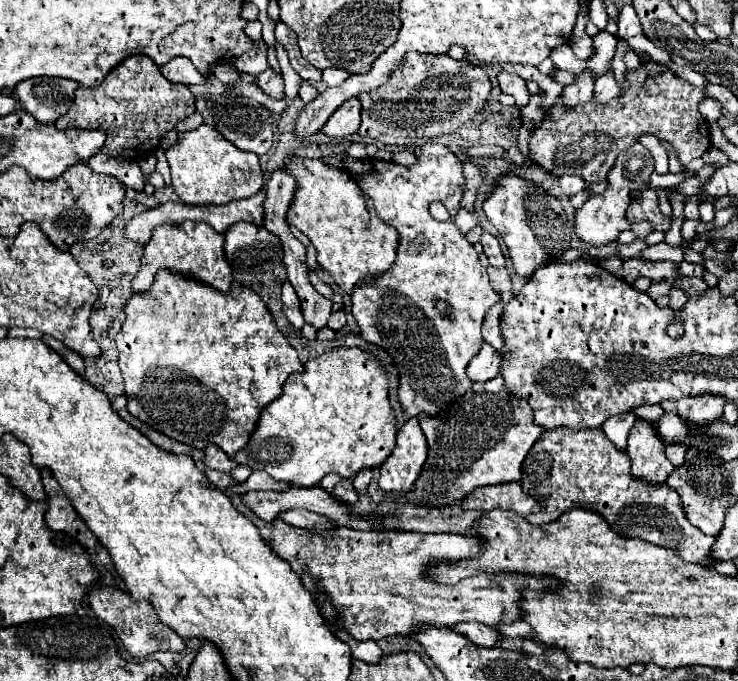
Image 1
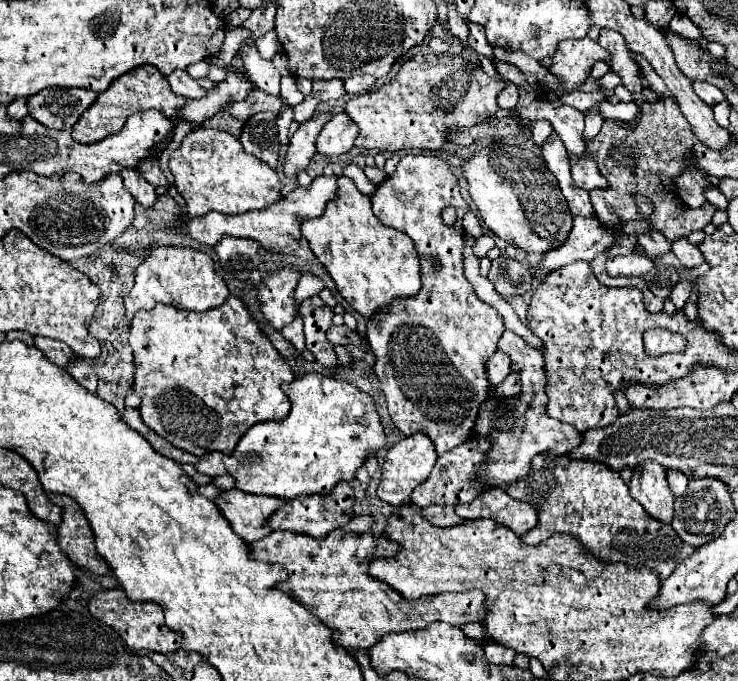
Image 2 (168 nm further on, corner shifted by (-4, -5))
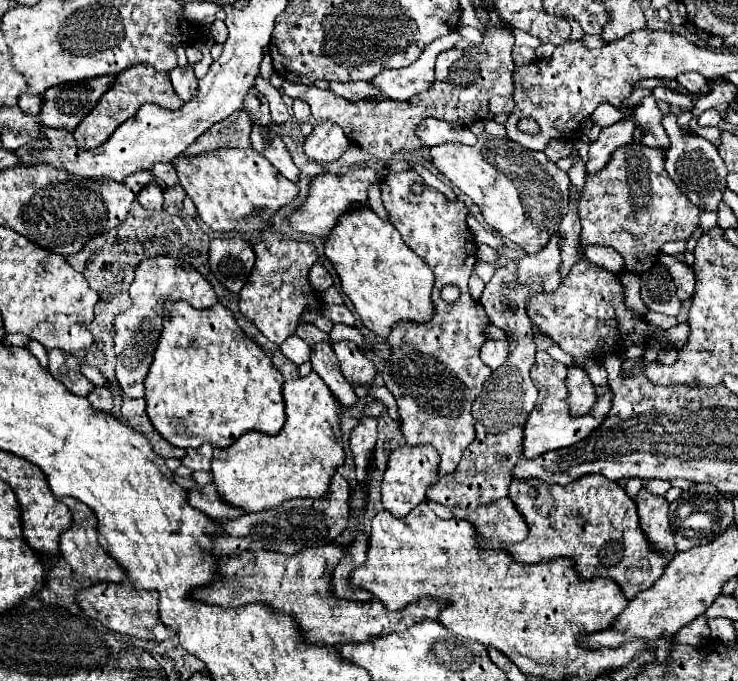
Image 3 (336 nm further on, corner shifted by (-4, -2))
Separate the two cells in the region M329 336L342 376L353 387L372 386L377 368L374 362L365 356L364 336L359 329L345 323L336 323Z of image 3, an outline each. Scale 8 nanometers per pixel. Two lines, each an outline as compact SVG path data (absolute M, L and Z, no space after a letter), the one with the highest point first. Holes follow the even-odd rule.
M336 323L334 324L332 330L329 333L331 343L339 342L340 340L352 340L359 350L364 352L364 336L360 333L357 327L351 327L345 323Z
M345 339L332 343L342 376L353 387L372 386L377 368L356 345L352 340Z

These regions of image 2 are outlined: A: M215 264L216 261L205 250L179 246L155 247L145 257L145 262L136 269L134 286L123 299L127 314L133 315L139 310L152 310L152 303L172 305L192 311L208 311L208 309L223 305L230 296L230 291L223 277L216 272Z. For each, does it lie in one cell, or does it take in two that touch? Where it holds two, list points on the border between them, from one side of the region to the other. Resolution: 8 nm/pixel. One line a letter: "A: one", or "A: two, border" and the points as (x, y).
A: one

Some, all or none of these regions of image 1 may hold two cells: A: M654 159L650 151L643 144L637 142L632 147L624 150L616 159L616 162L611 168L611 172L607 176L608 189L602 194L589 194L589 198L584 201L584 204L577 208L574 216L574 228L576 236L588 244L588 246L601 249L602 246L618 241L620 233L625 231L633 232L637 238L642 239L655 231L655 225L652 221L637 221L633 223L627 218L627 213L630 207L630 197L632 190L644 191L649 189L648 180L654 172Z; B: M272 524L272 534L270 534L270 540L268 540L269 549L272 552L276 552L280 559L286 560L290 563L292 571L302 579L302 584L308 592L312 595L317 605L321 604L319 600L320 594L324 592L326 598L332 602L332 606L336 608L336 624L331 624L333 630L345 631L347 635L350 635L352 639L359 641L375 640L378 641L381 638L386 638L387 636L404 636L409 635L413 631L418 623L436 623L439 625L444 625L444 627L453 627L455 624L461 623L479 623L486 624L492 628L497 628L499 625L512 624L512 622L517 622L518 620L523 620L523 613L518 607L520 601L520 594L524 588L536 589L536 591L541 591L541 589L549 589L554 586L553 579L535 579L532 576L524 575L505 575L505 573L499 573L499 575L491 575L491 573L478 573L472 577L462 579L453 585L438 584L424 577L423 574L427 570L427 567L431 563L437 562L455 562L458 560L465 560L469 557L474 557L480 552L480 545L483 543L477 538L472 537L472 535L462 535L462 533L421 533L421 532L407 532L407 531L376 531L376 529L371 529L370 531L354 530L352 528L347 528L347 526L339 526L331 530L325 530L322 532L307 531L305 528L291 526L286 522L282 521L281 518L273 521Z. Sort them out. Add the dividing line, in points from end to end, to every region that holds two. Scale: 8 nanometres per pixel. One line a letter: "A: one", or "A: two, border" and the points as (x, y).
A: one
B: one

